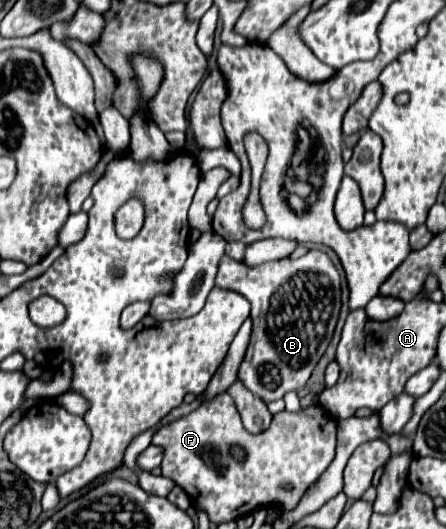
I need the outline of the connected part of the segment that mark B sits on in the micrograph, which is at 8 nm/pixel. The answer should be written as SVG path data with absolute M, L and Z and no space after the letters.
M311 250L297 260L275 260L257 268L235 262L225 256L219 262L215 286L233 290L251 302L251 366L239 368L239 380L263 402L273 402L289 390L299 390L309 380L315 364L331 342L339 310L341 284L329 256Z

